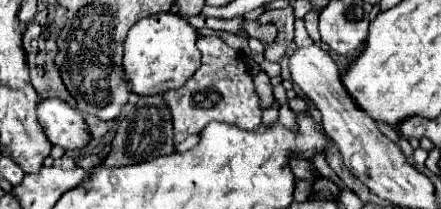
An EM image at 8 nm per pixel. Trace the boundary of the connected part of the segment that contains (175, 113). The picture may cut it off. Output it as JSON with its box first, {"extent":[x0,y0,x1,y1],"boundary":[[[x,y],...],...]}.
{"extent":[162,36,262,144],"boundary":[[[200,36],[196,46],[202,54],[202,66],[198,72],[182,88],[162,94],[172,112],[174,144],[180,144],[190,134],[200,134],[200,130],[212,120],[244,126],[244,130],[256,130],[262,122],[262,108],[242,56],[218,36]]]}

